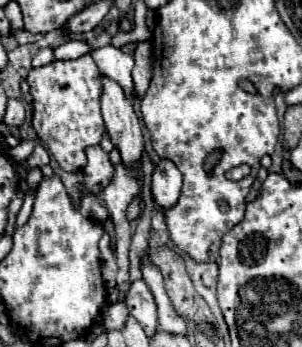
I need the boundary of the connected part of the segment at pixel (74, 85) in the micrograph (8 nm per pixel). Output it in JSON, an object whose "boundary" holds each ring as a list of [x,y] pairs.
{"boundary":[[[92,55],[74,61],[52,61],[44,67],[30,69],[30,93],[34,99],[34,131],[40,143],[50,151],[64,171],[82,171],[86,163],[86,147],[98,145],[106,133],[100,113],[100,69]]]}

